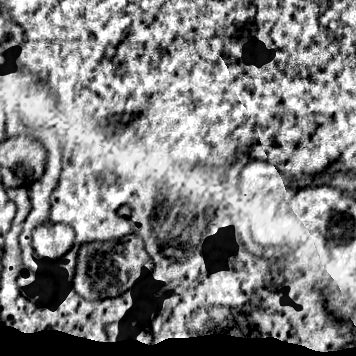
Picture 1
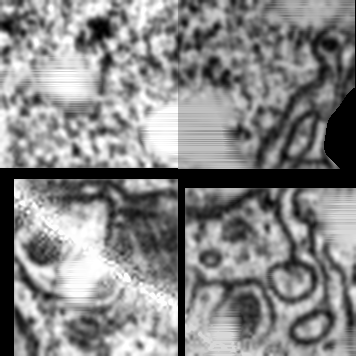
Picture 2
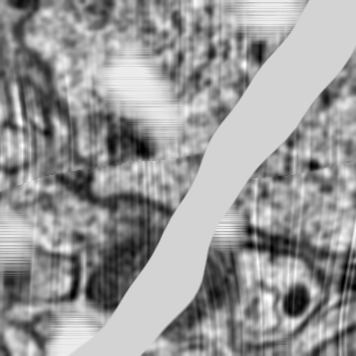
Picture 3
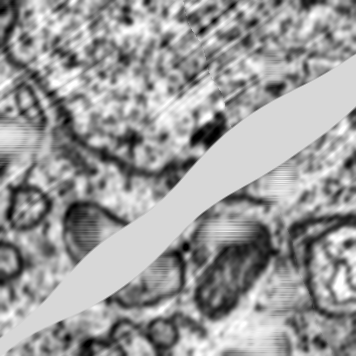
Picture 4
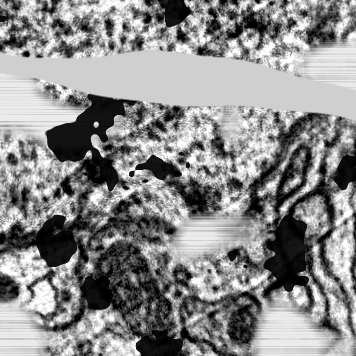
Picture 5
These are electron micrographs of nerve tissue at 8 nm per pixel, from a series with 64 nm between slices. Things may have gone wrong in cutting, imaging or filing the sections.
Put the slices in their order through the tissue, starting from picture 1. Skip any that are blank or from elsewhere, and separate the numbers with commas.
1, 2, 3, 5, 4

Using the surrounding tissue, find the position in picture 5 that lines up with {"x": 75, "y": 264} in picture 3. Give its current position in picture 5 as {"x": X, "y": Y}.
{"x": 189, "y": 305}

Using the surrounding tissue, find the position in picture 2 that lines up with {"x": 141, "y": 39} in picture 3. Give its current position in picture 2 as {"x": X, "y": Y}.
{"x": 219, "y": 44}

